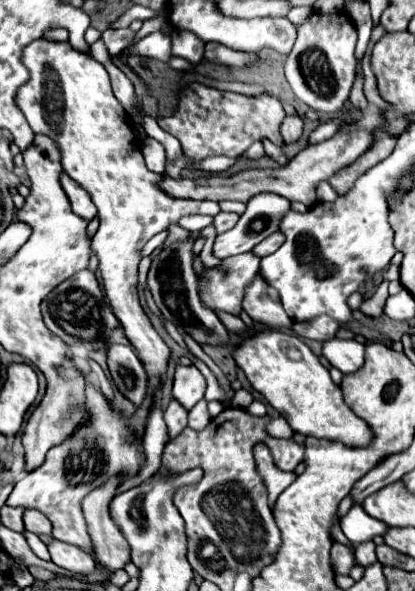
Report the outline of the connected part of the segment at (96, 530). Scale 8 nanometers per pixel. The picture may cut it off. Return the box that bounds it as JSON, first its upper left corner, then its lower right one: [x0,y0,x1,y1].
[83,483,129,571]

